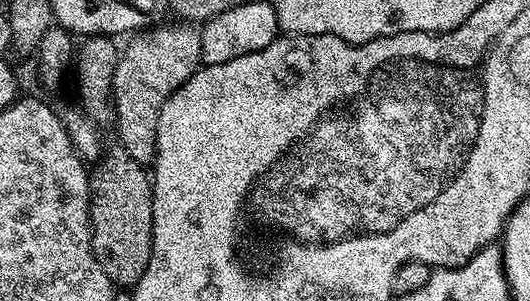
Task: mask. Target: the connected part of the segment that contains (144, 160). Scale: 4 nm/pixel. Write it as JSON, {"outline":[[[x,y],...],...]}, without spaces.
{"outline":[[[172,23],[165,24],[162,28],[149,26],[138,31],[130,39],[134,40],[123,48],[123,55],[118,59],[117,69],[113,75],[113,108],[117,111],[115,133],[117,132],[118,138],[121,139],[118,140],[120,147],[124,148],[128,156],[135,158],[135,162],[146,166],[152,165],[157,153],[157,123],[163,102],[167,102],[167,98],[171,98],[171,94],[175,90],[179,90],[179,86],[183,86],[183,82],[191,79],[203,64],[202,33],[192,23]]]}

